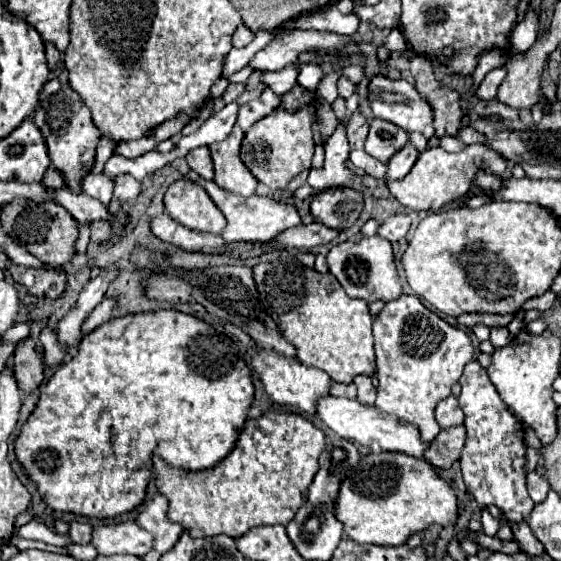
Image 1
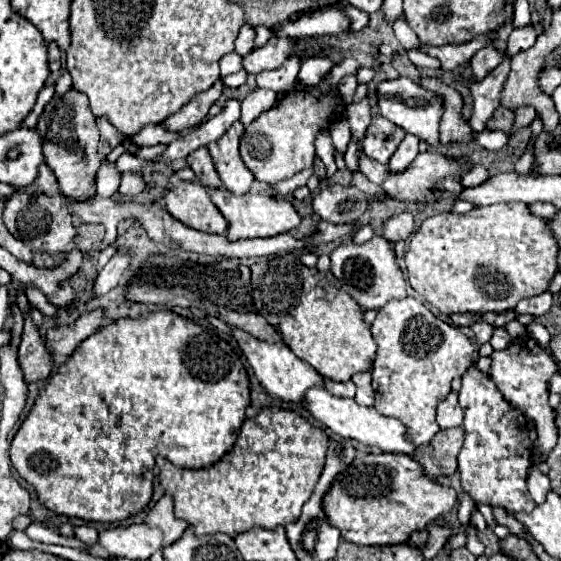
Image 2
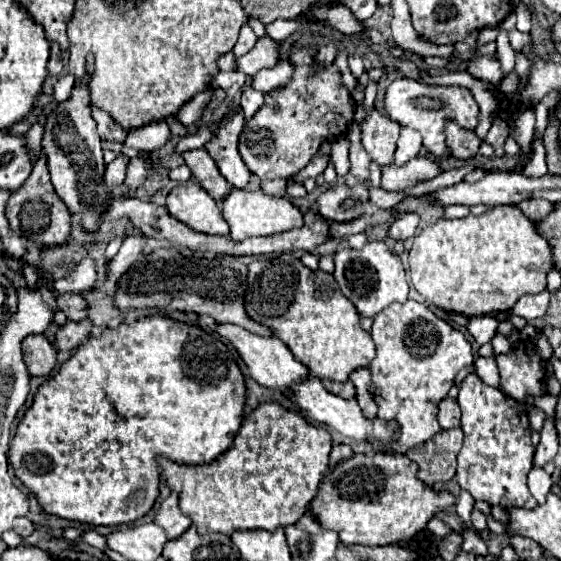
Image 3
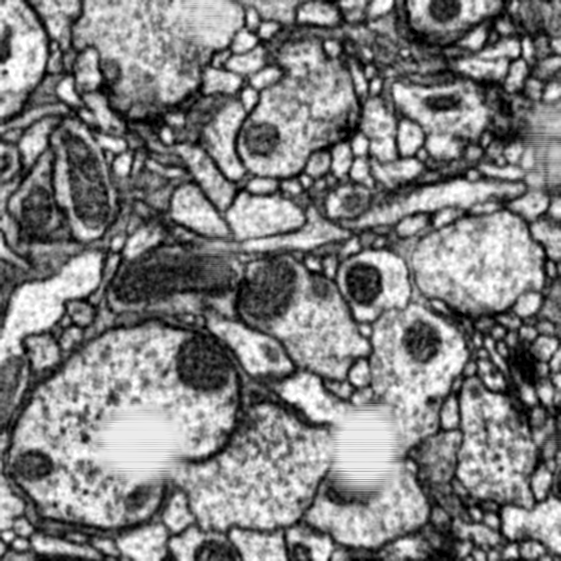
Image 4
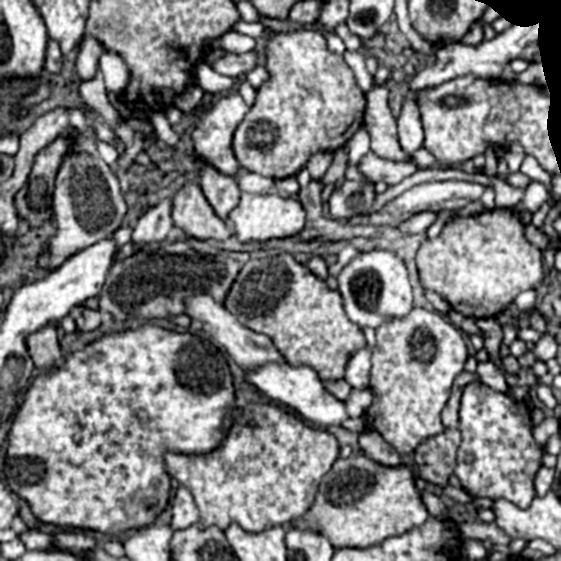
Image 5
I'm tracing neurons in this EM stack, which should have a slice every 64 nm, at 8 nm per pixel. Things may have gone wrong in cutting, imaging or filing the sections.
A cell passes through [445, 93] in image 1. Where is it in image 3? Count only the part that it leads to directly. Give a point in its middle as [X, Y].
[465, 145]

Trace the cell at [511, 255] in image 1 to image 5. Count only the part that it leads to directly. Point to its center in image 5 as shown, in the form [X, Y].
[478, 265]

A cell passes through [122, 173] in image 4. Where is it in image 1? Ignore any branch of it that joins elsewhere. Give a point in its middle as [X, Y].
[97, 186]

